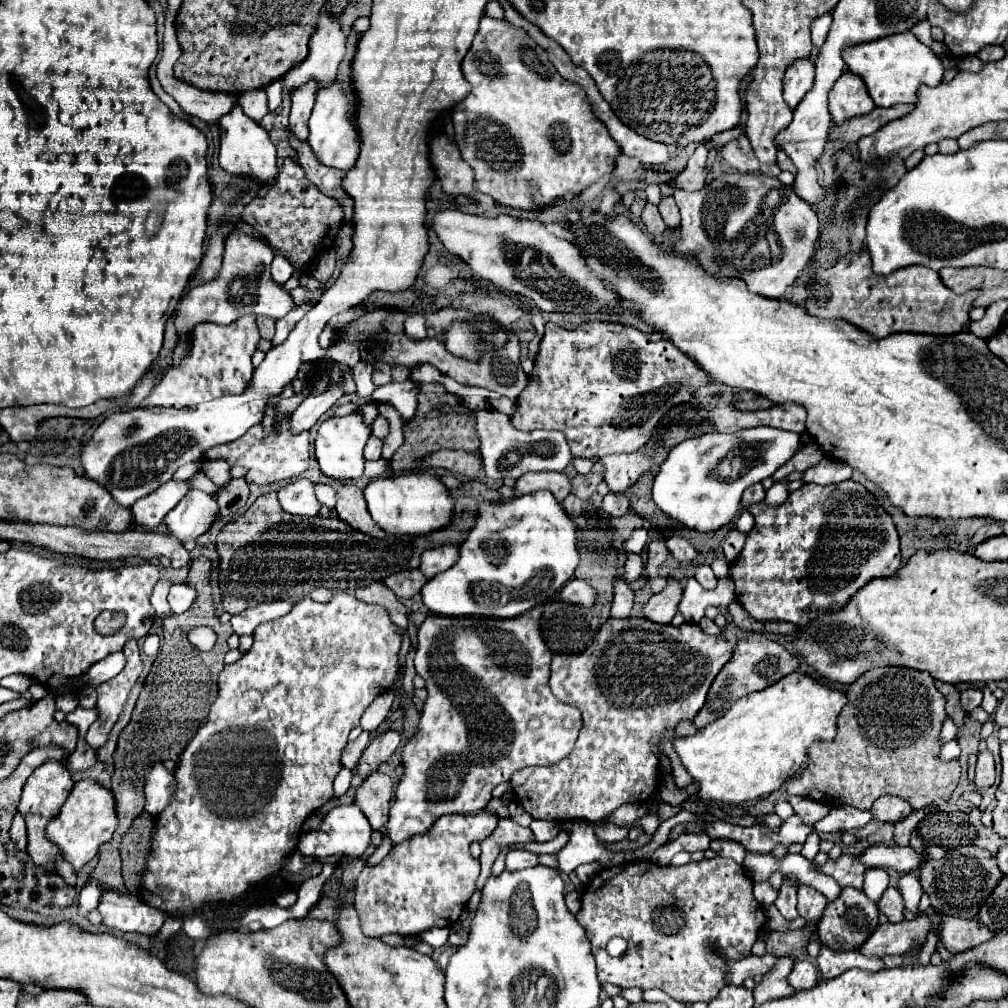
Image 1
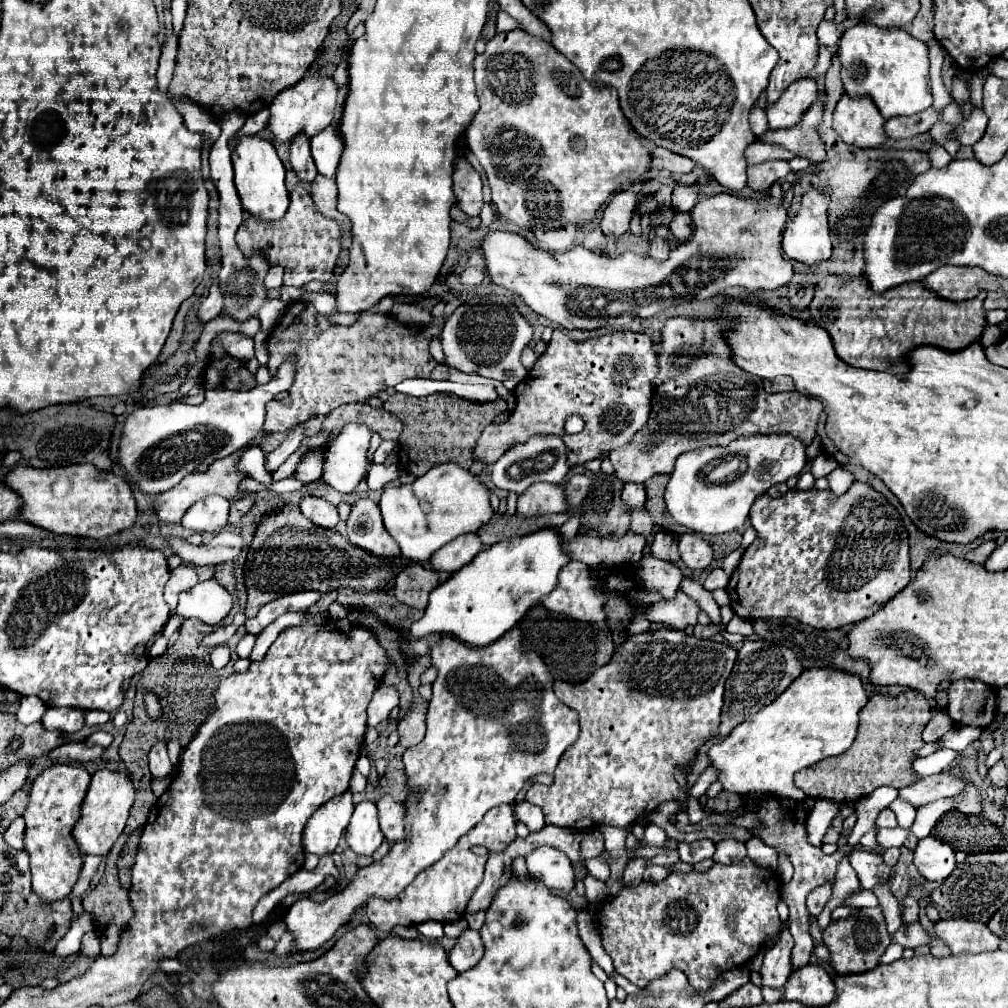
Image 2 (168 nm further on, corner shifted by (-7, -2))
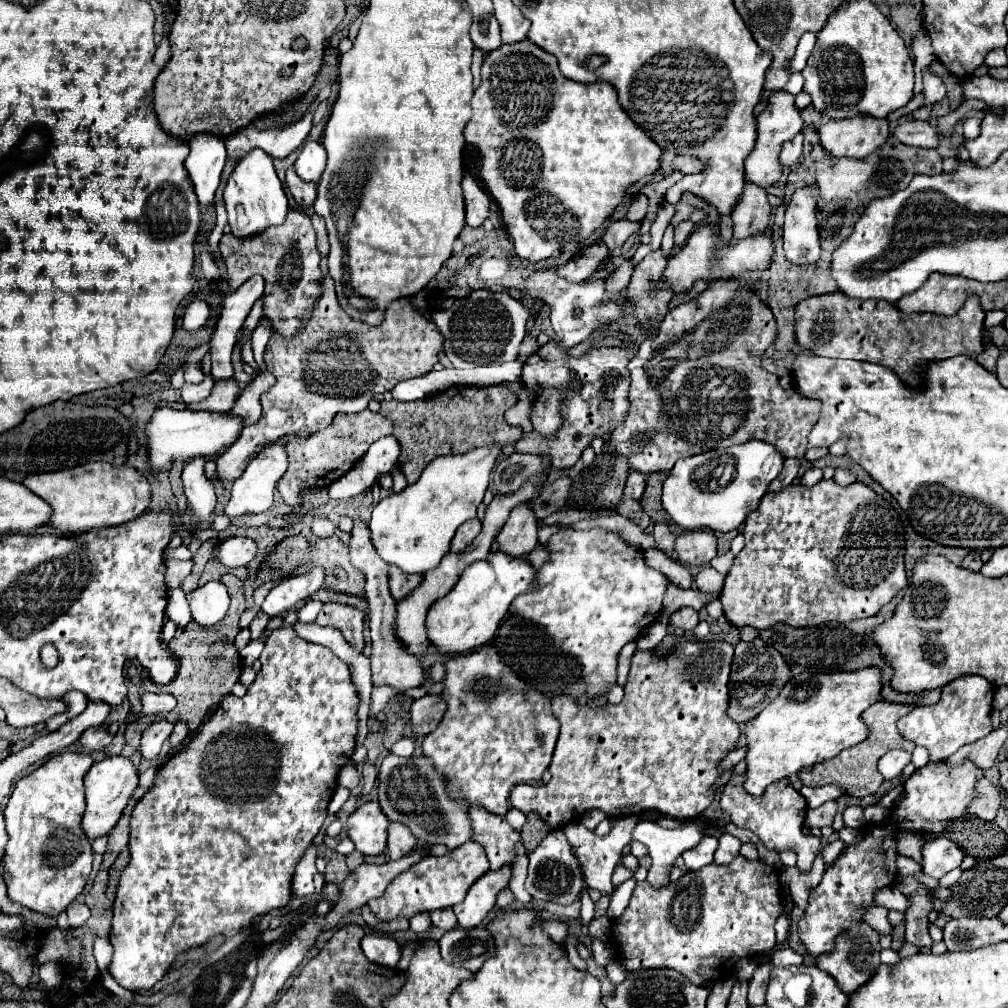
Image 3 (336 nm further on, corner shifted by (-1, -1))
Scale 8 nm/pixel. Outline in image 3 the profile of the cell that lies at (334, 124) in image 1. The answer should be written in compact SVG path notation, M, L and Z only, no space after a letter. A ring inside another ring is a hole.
M306 142L294 164L298 176L308 182L318 182L322 178L326 158L326 148L320 142Z

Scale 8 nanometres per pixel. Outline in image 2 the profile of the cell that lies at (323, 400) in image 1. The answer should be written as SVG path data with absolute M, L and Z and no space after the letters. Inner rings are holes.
M298 425L296 429L292 429L288 433L288 437L274 451L270 451L266 455L266 471L268 473L274 473L300 447L302 439L304 439L304 431L302 431L302 425Z

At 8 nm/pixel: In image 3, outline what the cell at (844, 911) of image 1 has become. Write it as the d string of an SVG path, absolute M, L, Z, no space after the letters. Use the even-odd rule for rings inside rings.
M862 920L850 926L846 932L842 932L834 942L834 950L816 958L816 966L828 972L830 976L834 976L834 980L846 994L852 994L874 974L876 966L880 964L880 950L882 950L880 934L868 922Z

